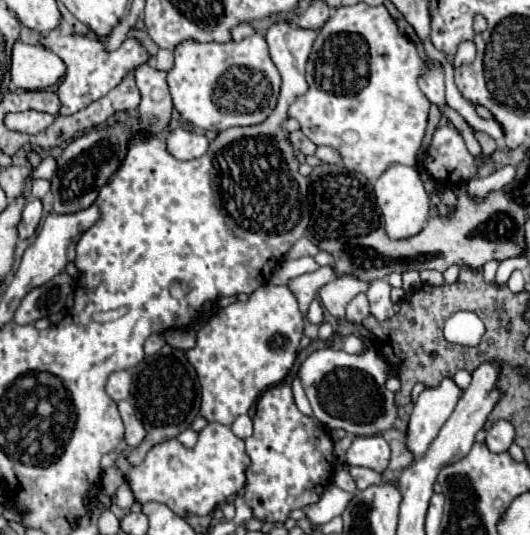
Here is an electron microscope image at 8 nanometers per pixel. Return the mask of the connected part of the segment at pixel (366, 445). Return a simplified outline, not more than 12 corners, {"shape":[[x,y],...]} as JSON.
{"shape":[[382,436],[354,438],[350,466],[384,472],[390,446]]}

